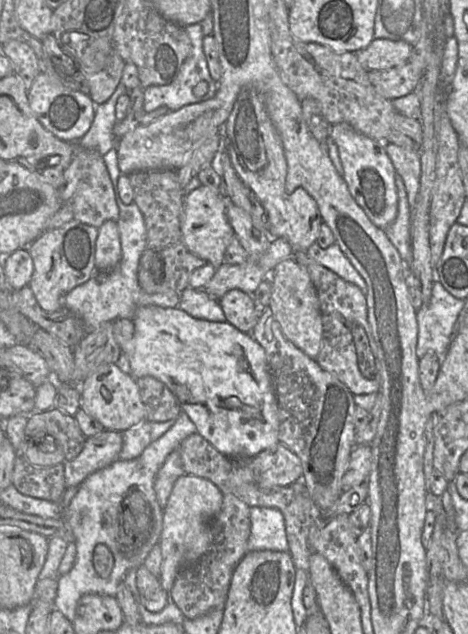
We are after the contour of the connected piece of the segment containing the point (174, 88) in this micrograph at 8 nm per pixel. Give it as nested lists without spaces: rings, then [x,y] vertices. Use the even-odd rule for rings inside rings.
[[[192,24],[185,26],[183,29],[187,33],[191,42],[190,55],[181,67],[176,78],[171,83],[166,85],[151,86],[149,88],[144,89],[143,110],[146,113],[155,111],[160,107],[166,107],[170,111],[175,111],[189,104],[195,104],[209,100],[214,97],[217,92],[219,81],[213,80],[208,70],[206,57],[203,51],[203,40],[205,36],[202,32],[201,25]],[[201,81],[207,83],[208,90],[203,96],[196,96],[193,93],[193,88]]]

